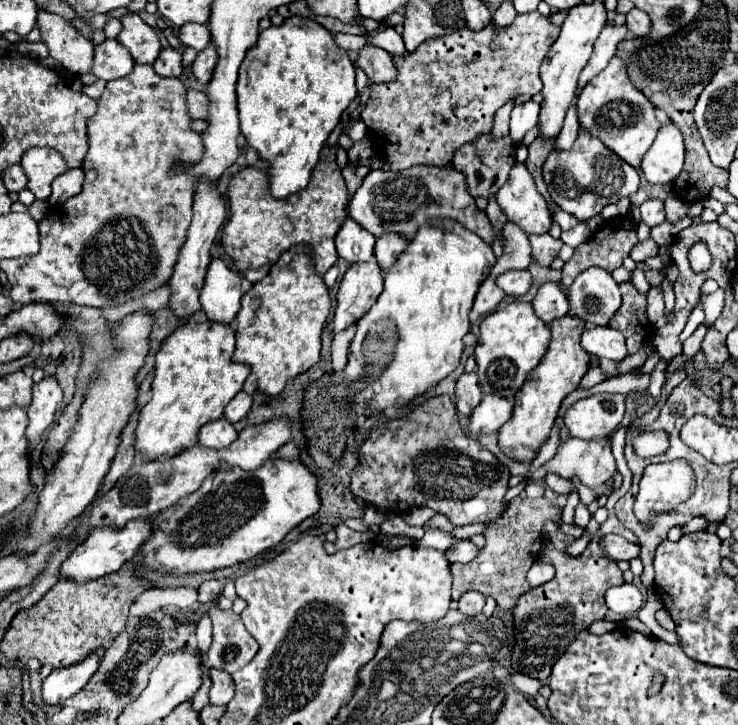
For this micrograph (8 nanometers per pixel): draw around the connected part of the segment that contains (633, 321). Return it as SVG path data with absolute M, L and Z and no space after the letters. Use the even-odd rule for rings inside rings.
M630 281L620 283L622 293L622 307L616 311L616 315L610 319L610 327L618 329L626 337L628 357L642 351L644 341L648 339L652 331L652 323L646 317L646 295L638 293L636 287Z

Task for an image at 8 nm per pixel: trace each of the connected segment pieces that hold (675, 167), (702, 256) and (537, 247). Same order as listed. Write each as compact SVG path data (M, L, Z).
M662 125L652 147L642 159L640 169L648 183L674 183L684 167L684 139L682 131L674 125Z
M696 241L696 243L690 247L688 259L690 259L692 271L696 271L696 273L706 271L706 269L710 269L710 265L712 265L712 255L710 255L710 251L704 241Z
M550 233L530 235L530 243L532 243L532 259L536 259L540 265L550 265L564 245L562 239L554 239Z

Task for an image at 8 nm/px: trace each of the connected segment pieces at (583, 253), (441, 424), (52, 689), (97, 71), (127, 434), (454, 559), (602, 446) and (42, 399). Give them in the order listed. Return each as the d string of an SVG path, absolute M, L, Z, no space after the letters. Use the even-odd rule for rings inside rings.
M608 219L586 243L582 243L574 257L562 267L562 285L570 287L578 273L598 265L612 273L622 267L622 259L638 243L636 223L630 219Z
M438 395L422 405L416 405L402 419L374 427L370 437L362 443L358 459L360 463L352 471L350 491L368 503L398 503L400 511L410 507L432 507L450 517L456 525L494 521L502 515L502 497L508 489L510 473L486 447L464 435L458 423L458 411L448 395Z
M90 655L88 659L64 667L64 669L54 669L42 683L42 699L46 705L58 705L60 701L72 697L76 691L80 691L92 673L98 669L98 655Z
M106 39L104 43L96 45L94 49L92 75L104 81L112 81L112 79L120 79L132 73L134 65L136 63L132 55L128 55L126 47L118 43L118 39Z
M140 405L136 407L134 415L130 415L130 421L128 421L128 425L124 427L124 431L120 435L122 439L120 439L120 445L116 449L116 457L114 457L112 465L110 465L110 471L106 475L104 491L108 491L110 487L114 487L116 479L122 477L132 467L132 463L134 463L134 455L136 455L136 449L134 449L134 433L136 431L134 429L136 429L136 423L138 423L138 417L140 417L138 409L140 409Z
M464 541L454 551L448 553L448 561L450 563L470 563L478 553L480 553L478 545L474 545L472 541Z
M570 437L556 453L556 471L558 471L558 461L562 457L562 477L580 477L580 481L598 495L602 495L604 483L614 475L616 463L610 453L610 441L606 437L592 439L592 441L582 441L576 437Z
M44 377L38 385L34 385L34 399L28 407L28 429L26 437L30 443L30 451L40 443L42 435L52 427L56 409L62 401L62 389L58 387L54 377Z

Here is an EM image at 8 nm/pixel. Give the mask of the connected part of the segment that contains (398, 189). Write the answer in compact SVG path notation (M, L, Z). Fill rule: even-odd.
M416 165L404 171L370 171L362 185L356 189L350 205L350 217L360 223L374 237L398 233L408 241L416 235L416 231L426 225L428 215L442 215L444 219L458 221L478 237L482 237L488 245L494 243L496 231L486 215L486 211L474 205L474 197L468 195L468 185L464 183L464 173L456 171L452 165L444 167L426 167Z

